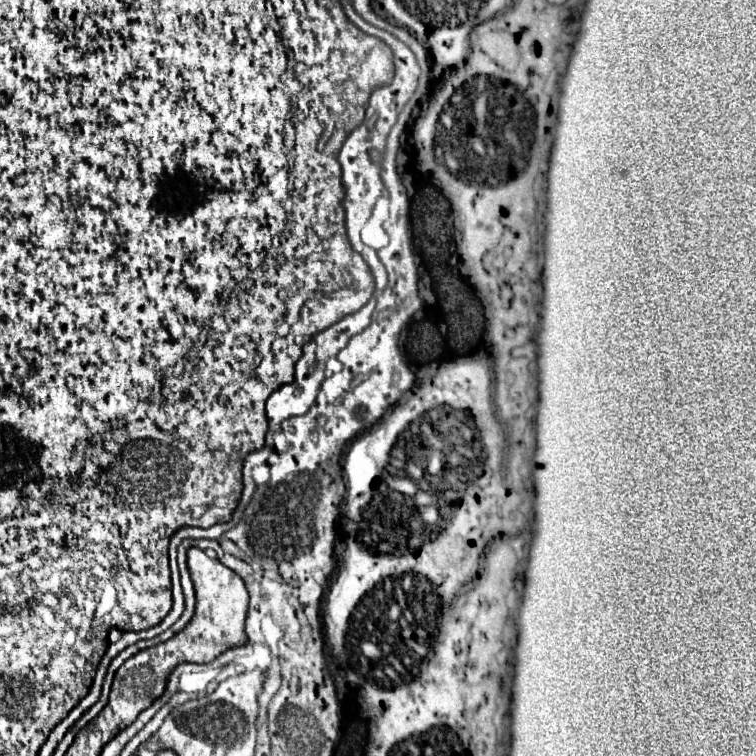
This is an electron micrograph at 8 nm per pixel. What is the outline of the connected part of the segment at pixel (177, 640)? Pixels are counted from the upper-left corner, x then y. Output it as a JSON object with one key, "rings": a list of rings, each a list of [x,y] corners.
{"rings":[[[195,546],[187,550],[187,566],[195,588],[195,614],[179,634],[175,634],[163,644],[139,650],[135,656],[125,660],[115,672],[109,702],[99,712],[105,714],[105,724],[113,728],[113,736],[121,732],[121,728],[127,728],[139,716],[139,712],[149,708],[163,694],[167,676],[177,664],[211,662],[221,652],[247,644],[243,626],[247,618],[249,596],[243,580],[233,570],[223,566],[217,558],[209,558],[203,550]]]}

